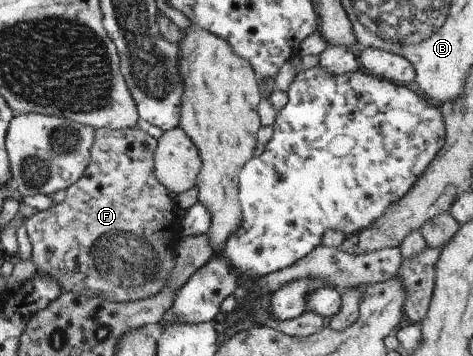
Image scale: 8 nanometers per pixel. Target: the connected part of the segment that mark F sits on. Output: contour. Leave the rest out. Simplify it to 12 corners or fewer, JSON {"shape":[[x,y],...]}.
{"shape":[[94,130],[89,165],[25,223],[61,292],[127,303],[174,266],[156,140]]}

